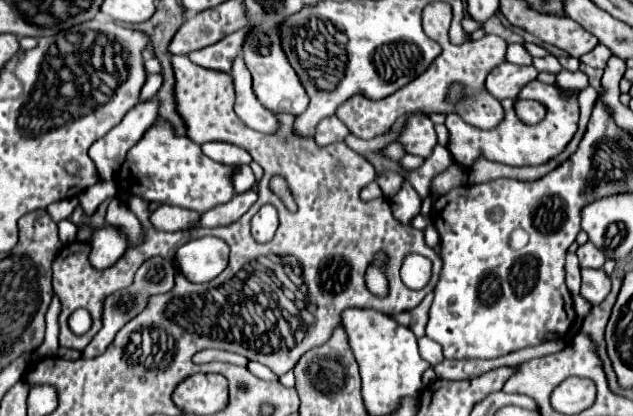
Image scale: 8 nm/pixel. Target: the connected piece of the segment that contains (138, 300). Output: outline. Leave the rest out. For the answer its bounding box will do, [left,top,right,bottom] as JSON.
[84,271,154,359]

